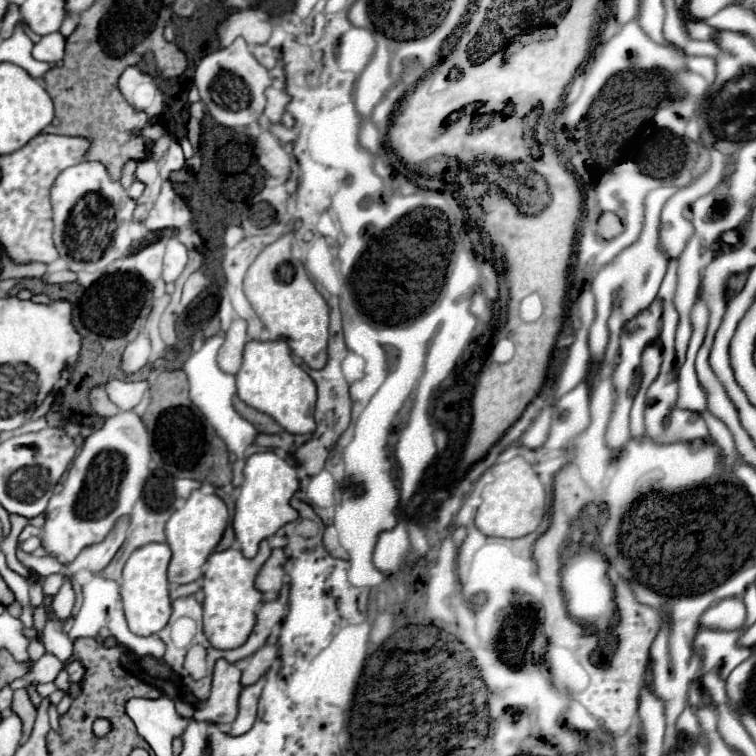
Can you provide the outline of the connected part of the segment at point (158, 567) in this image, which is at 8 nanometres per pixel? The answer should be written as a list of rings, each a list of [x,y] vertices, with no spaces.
[[[148,543],[136,549],[124,565],[120,595],[124,601],[124,615],[128,619],[128,627],[136,635],[158,633],[172,615],[172,601],[168,595],[168,579],[166,579],[170,557],[172,553],[166,543]]]

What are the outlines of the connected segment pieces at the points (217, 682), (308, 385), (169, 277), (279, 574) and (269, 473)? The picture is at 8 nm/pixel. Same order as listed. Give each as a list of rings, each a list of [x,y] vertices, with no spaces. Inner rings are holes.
[[[218,659],[214,667],[212,693],[208,701],[194,713],[196,721],[210,723],[232,723],[238,715],[238,695],[242,691],[240,685],[242,671],[228,663],[226,659]]]
[[[250,341],[244,347],[244,361],[236,373],[238,397],[274,417],[282,429],[288,433],[314,433],[314,405],[316,405],[316,385],[314,379],[294,363],[286,341]]]
[[[172,237],[168,241],[168,249],[166,249],[166,257],[164,257],[164,269],[162,269],[164,281],[174,283],[178,279],[178,275],[184,271],[186,261],[188,261],[188,249],[176,237]]]
[[[274,549],[270,559],[264,563],[264,567],[260,569],[260,573],[256,577],[256,589],[262,593],[280,591],[280,587],[284,583],[284,563],[286,563],[284,551]]]
[[[272,451],[254,453],[244,467],[244,483],[240,487],[240,495],[236,499],[236,513],[234,513],[234,533],[240,545],[240,551],[246,557],[254,557],[258,553],[258,543],[262,539],[272,537],[280,527],[298,519],[298,511],[290,507],[290,499],[298,491],[300,481],[296,475],[296,467],[290,465],[286,459],[278,457]]]

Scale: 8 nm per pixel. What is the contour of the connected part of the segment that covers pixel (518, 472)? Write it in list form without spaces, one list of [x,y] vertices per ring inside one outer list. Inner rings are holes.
[[[514,457],[506,463],[496,463],[492,465],[480,479],[484,483],[482,487],[482,505],[478,507],[476,513],[476,527],[490,537],[508,537],[508,539],[516,539],[516,537],[524,537],[532,531],[536,531],[536,527],[540,525],[542,517],[544,517],[544,507],[546,507],[546,493],[544,487],[534,471],[534,467],[524,461],[522,457]]]

